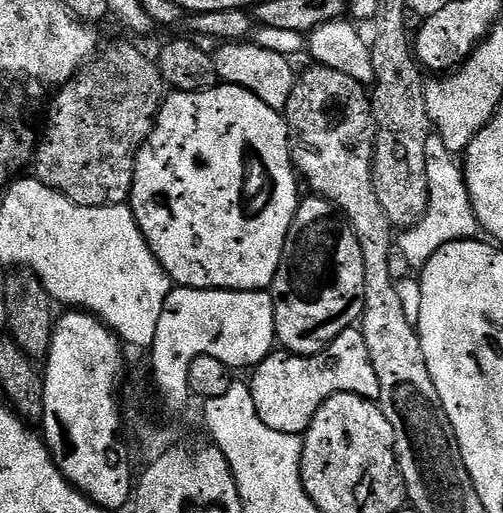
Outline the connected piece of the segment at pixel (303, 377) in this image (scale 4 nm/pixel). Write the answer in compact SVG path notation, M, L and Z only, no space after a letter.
M354 326L343 330L343 334L336 336L322 352L314 356L277 355L270 354L264 362L257 365L251 372L255 410L259 414L259 418L263 422L267 422L267 426L271 426L271 430L301 436L311 426L319 406L323 406L323 402L327 402L327 398L331 398L340 392L355 394L371 401L376 401L380 397L379 378L375 374L375 366L371 366L371 354L367 354L367 342L363 338L360 327Z

